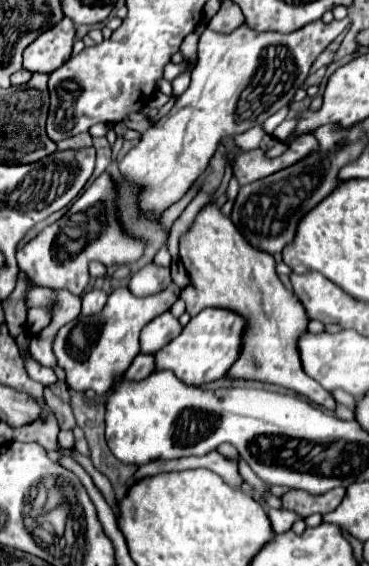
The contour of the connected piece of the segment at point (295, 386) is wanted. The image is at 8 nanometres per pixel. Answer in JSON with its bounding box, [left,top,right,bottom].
[180,204,336,410]

